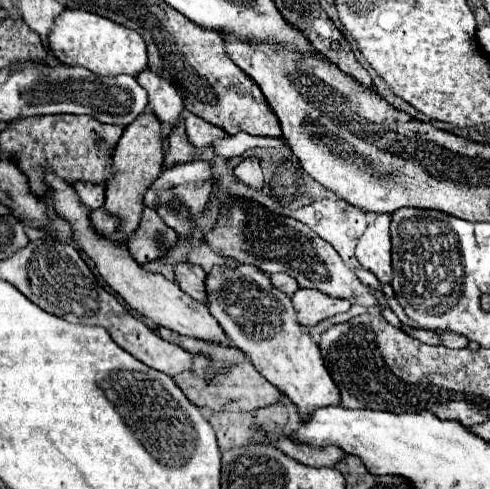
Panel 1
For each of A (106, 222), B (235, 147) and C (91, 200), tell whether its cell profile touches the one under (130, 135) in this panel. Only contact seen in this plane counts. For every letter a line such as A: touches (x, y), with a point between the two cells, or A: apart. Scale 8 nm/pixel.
A: touches (115, 217)
B: apart
C: touches (105, 194)

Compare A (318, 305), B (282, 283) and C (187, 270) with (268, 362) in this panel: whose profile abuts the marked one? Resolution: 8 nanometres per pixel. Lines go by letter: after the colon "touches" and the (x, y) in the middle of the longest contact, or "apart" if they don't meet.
A: touches (296, 315)
B: touches (277, 288)
C: touches (206, 290)

